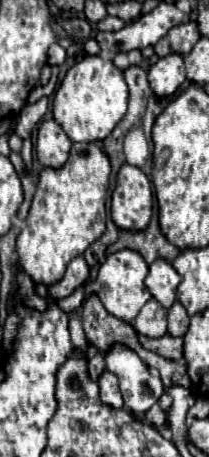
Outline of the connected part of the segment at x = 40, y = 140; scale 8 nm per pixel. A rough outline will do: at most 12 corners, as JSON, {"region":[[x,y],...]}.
{"region":[[55,119],[37,131],[43,167],[67,163],[71,141]]}

